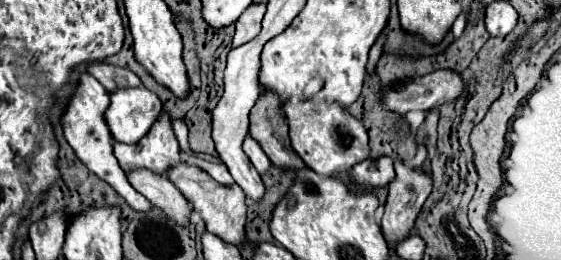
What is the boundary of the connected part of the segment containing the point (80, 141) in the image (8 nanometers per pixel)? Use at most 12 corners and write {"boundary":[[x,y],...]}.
{"boundary":[[82,73],[60,119],[78,159],[136,211],[104,121],[108,91]]}

